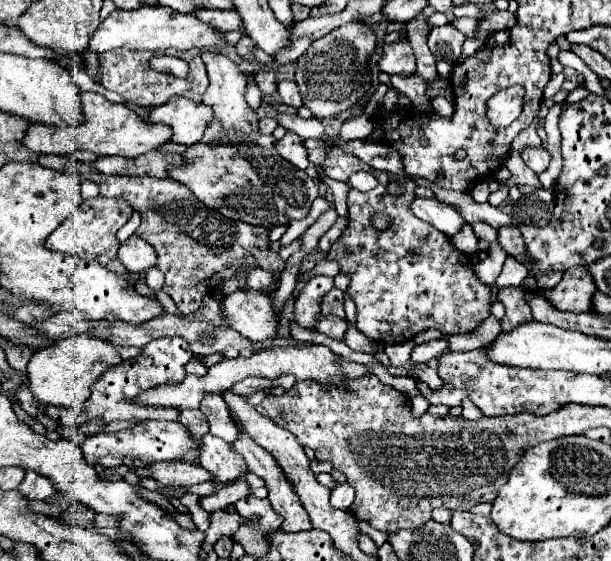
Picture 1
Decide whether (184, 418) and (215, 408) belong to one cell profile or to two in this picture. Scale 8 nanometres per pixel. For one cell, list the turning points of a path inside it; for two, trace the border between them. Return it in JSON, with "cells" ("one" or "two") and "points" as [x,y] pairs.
{"cells":"two","points":[[199,409],[201,410],[201,413],[203,413],[203,415],[205,415],[205,417],[207,418],[209,432]]}

